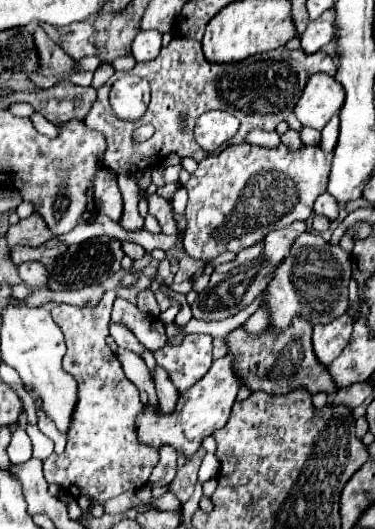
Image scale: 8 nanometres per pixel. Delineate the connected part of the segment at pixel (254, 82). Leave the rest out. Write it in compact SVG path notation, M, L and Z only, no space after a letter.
M174 37L168 47L162 47L160 55L152 61L136 63L134 75L142 75L148 79L152 87L152 101L146 115L136 121L136 125L154 125L154 135L150 141L136 145L132 141L134 123L120 121L110 105L108 105L108 89L114 79L106 81L98 89L98 99L92 105L90 113L84 119L84 125L100 131L106 137L106 153L104 165L114 169L116 173L122 171L142 171L146 167L158 165L168 153L178 153L180 157L192 157L202 161L206 157L204 149L194 141L194 121L198 115L210 109L230 109L232 115L240 121L240 131L234 137L234 143L244 143L246 135L252 129L274 131L280 121L286 121L288 107L294 107L302 95L302 89L312 73L328 73L336 75L338 67L334 65L332 57L324 51L306 53L306 51L290 51L284 45L266 53L258 53L248 57L246 61L230 63L230 65L210 65L202 53L202 45L190 37Z

